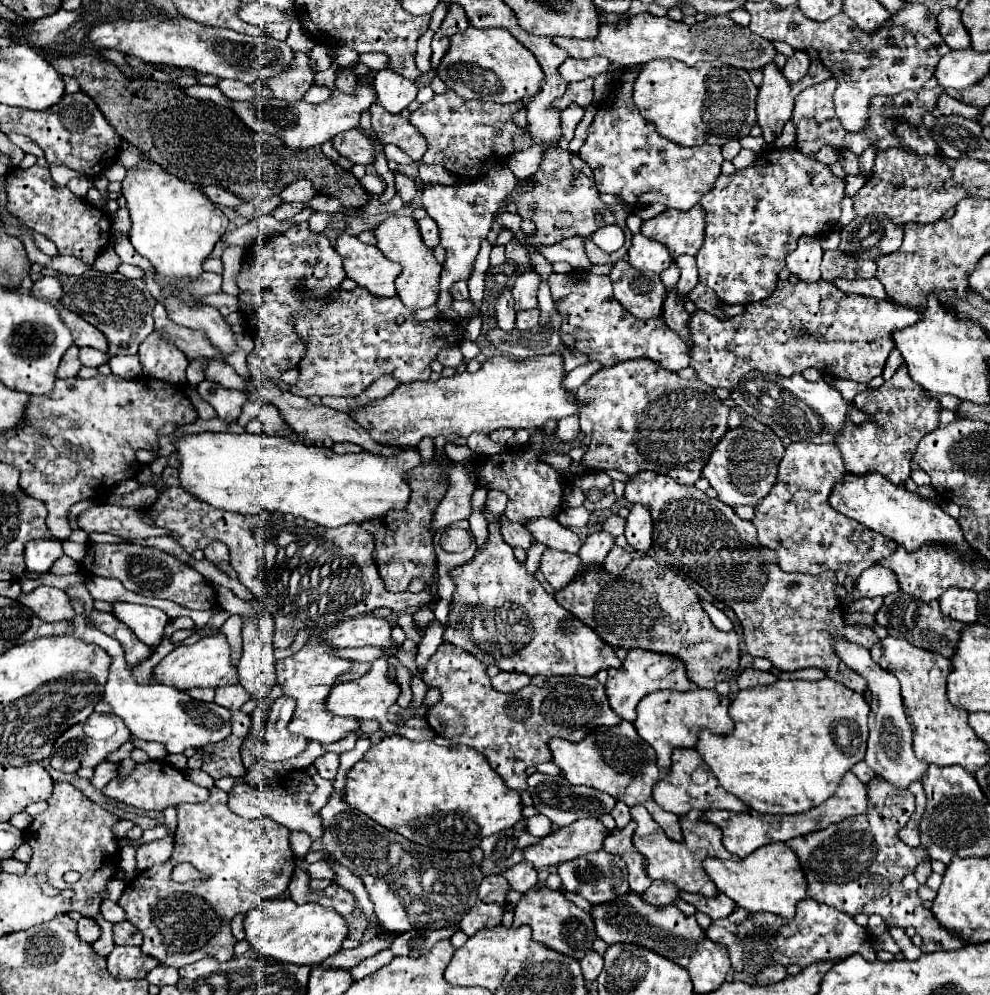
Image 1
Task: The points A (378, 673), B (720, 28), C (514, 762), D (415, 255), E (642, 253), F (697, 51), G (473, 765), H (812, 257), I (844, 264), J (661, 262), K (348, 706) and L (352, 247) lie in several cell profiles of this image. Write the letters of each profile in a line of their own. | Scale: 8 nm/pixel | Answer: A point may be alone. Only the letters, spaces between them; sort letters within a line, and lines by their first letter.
A K
B F
C
D
E J
G
H
I
L

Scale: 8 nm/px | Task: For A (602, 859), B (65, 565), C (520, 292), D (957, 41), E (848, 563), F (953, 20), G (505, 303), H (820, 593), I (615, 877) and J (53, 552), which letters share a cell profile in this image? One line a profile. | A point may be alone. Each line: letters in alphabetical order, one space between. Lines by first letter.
A I
B
C
D F
E
G
H
J

